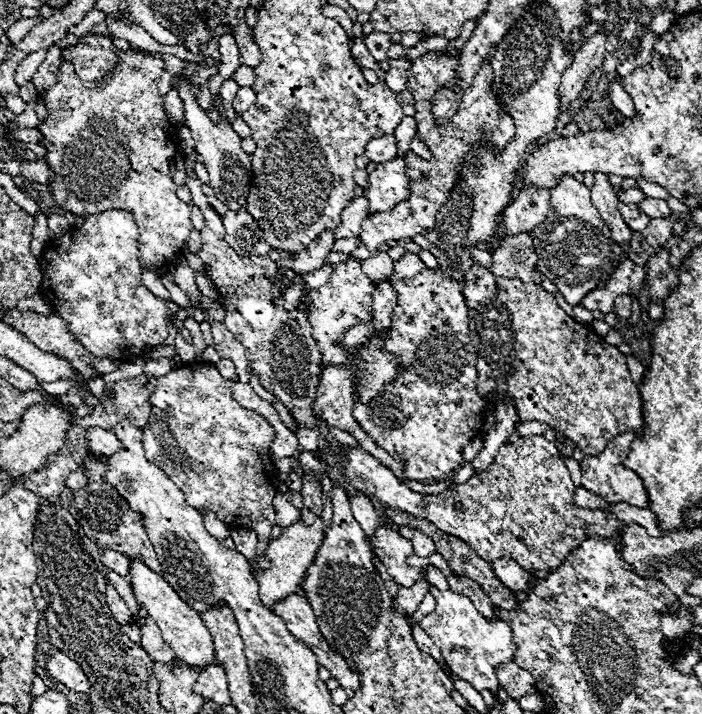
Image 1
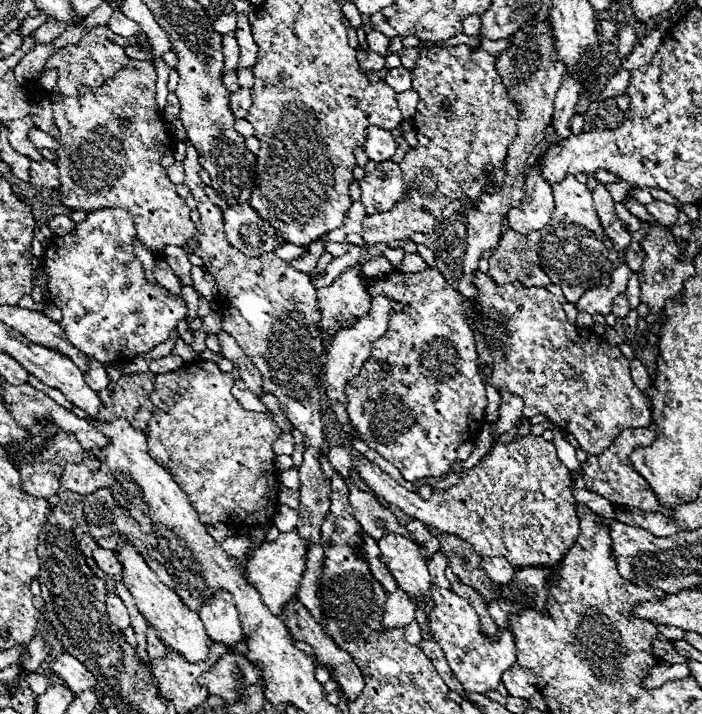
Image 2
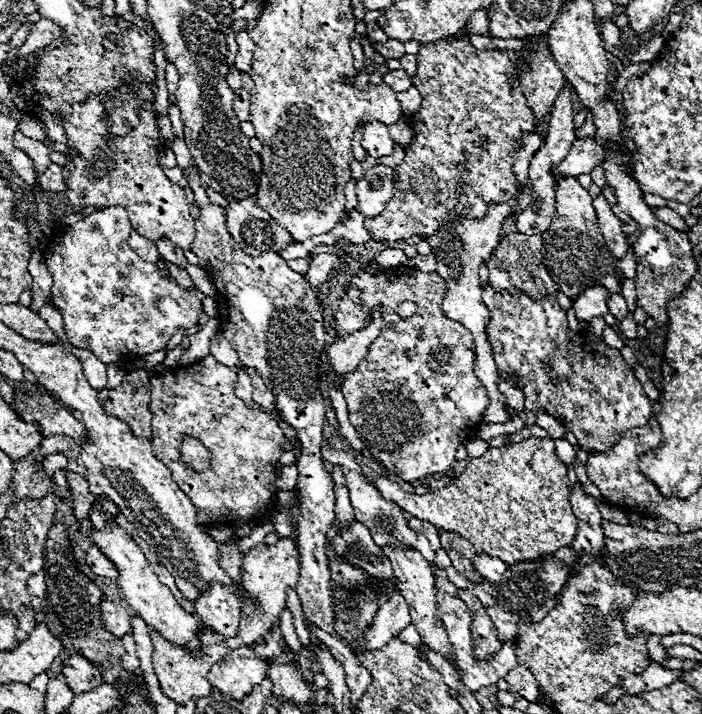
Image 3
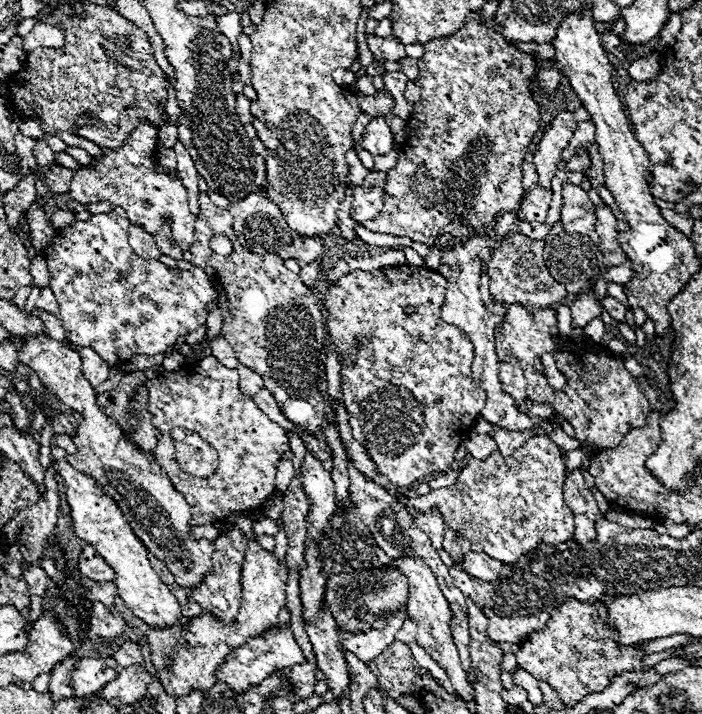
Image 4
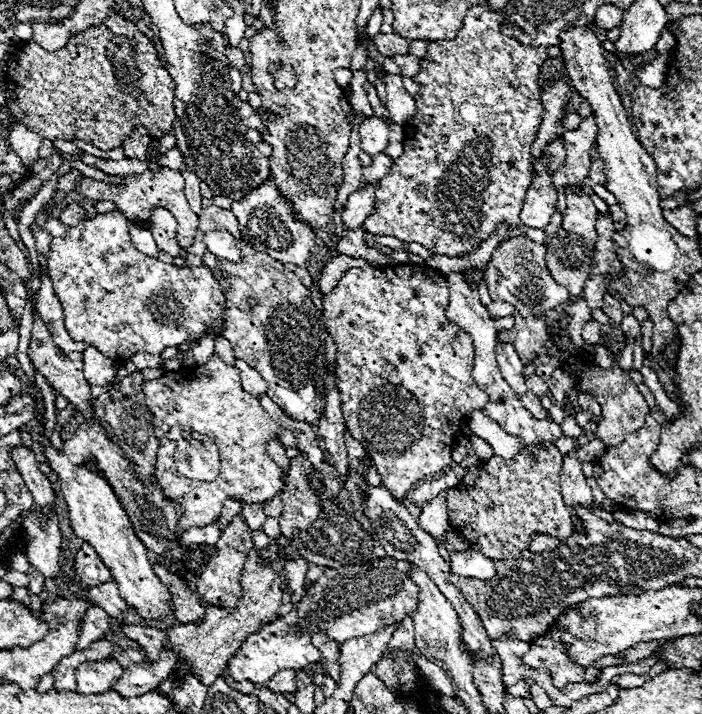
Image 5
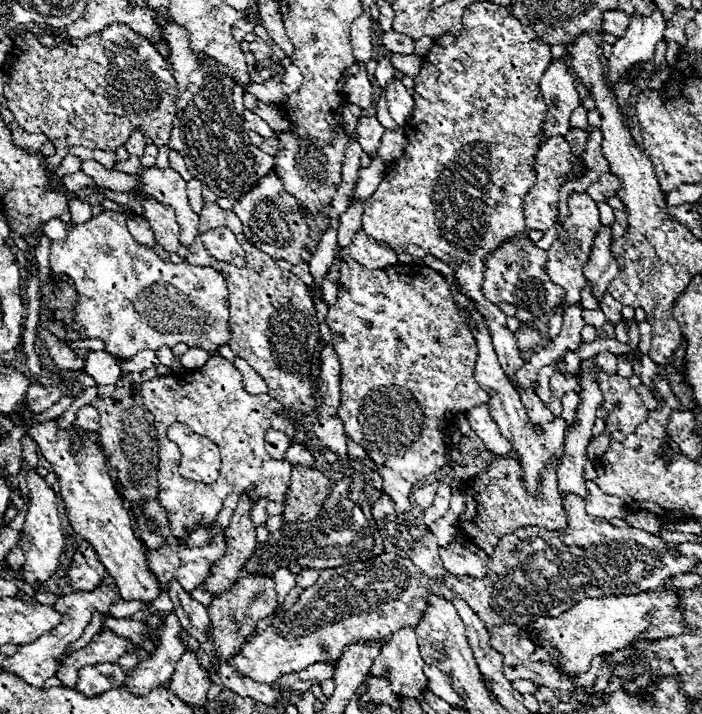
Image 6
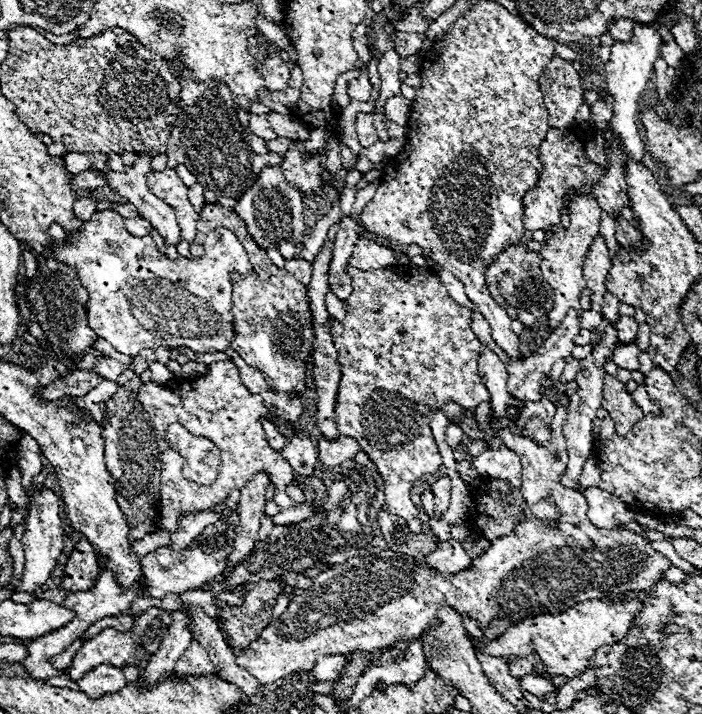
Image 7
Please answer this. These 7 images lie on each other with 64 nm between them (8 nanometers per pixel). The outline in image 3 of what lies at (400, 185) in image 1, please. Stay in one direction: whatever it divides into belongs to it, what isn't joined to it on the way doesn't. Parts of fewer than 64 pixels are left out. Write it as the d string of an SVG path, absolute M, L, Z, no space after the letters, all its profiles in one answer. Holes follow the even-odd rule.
M374 166L356 184L356 210L364 218L378 216L394 194L394 170L388 166Z

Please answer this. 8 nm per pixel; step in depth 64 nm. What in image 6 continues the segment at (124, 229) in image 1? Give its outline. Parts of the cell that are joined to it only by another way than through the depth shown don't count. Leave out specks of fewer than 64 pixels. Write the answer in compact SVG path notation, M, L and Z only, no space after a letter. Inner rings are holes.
M104 210L88 222L72 226L66 240L52 240L50 250L52 272L58 276L68 274L80 292L76 322L86 330L84 336L104 340L108 352L118 358L128 360L144 348L156 352L160 346L172 348L176 344L186 344L188 348L198 346L208 352L216 352L222 344L228 344L228 286L222 272L212 266L192 266L184 260L180 264L162 260L154 250L140 246L130 236L126 218L120 212ZM158 282L178 286L178 290L190 298L190 306L198 306L198 310L206 314L202 330L186 330L186 334L158 334L158 330L154 330L154 326L134 310L138 294L142 294L142 290L150 290L150 286L158 286Z

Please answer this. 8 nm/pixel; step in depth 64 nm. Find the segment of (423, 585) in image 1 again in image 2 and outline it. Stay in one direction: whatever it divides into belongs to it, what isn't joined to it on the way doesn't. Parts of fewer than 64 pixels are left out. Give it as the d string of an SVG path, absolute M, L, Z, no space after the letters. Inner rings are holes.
M396 590L394 594L388 594L384 614L382 614L382 626L384 628L404 628L414 620L414 602L406 596L404 590Z

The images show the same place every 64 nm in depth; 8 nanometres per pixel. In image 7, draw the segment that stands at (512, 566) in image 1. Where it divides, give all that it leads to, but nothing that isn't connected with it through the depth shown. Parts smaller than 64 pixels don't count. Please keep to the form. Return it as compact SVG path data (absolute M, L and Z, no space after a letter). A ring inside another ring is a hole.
M456 540L440 542L438 544L438 550L434 550L432 554L428 554L424 560L426 560L426 564L430 568L434 568L442 576L448 576L448 574L466 570L472 564L472 558L466 556L462 544L456 542Z

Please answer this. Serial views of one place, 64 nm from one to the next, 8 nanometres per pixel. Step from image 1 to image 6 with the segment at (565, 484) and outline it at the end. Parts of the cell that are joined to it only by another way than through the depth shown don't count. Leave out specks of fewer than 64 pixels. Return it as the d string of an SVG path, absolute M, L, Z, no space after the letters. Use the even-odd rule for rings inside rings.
M498 460L492 464L490 470L472 476L472 480L464 482L464 492L466 492L466 508L464 514L460 516L460 526L464 530L464 534L468 538L472 538L472 542L476 546L480 546L480 550L490 556L494 552L494 544L506 536L506 534L514 534L516 528L524 528L524 526L544 526L546 530L558 530L564 528L566 522L566 512L562 508L562 500L560 500L560 490L558 490L558 482L556 482L556 470L550 464L546 468L546 472L542 472L544 480L542 480L542 488L540 494L530 498L526 494L524 482L522 482L522 466L514 460Z

